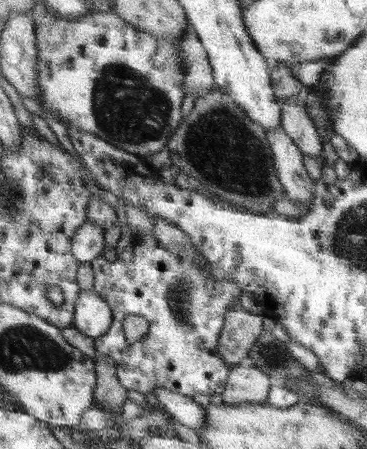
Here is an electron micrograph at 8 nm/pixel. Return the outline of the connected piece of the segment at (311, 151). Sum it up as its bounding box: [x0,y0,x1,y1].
[281,94,323,158]

